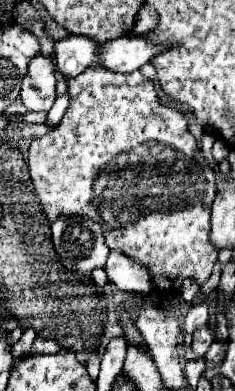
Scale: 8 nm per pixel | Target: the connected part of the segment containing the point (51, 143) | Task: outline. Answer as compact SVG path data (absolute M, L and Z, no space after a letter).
M93 66L67 82L71 100L63 120L45 136L33 138L27 158L35 194L41 198L49 222L61 214L99 222L105 228L107 246L145 264L153 274L155 288L169 298L179 296L181 284L187 278L203 284L211 276L219 254L219 250L209 246L215 174L189 132L187 116L171 106L161 106L153 80L141 72L119 74Z

